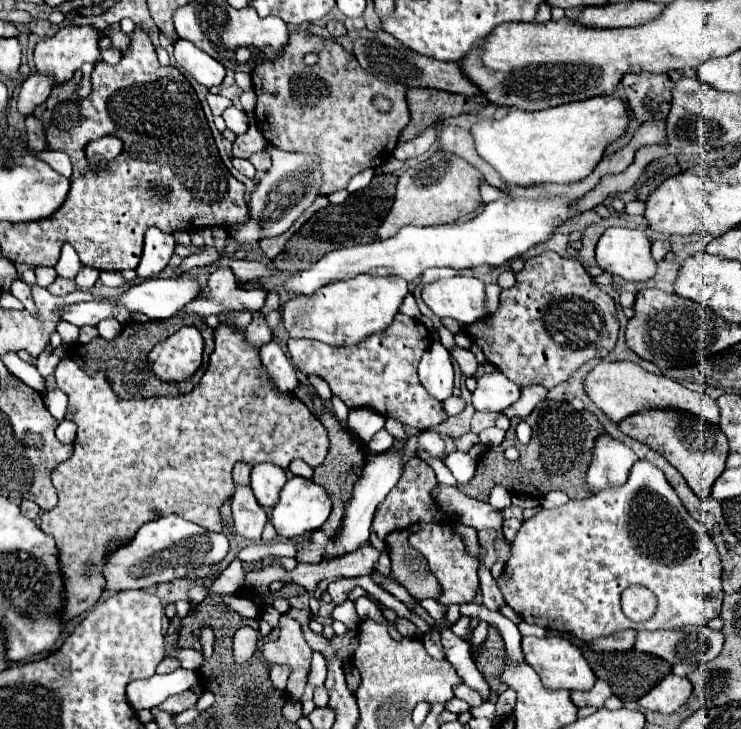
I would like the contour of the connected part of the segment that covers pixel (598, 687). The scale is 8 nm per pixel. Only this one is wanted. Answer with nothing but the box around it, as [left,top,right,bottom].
[571,680,611,708]

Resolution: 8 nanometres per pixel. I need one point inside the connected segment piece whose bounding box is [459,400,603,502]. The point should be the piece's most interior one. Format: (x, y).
(557, 458)

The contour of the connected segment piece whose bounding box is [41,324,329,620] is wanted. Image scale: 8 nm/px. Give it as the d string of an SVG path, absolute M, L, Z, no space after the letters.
M219 324L215 330L215 350L199 386L177 398L119 400L105 374L87 376L71 358L63 358L57 364L55 378L57 388L69 396L65 418L77 424L77 438L71 458L61 462L51 474L59 502L41 516L41 530L53 534L57 540L61 570L67 584L65 620L91 610L105 592L103 568L111 552L111 542L135 536L145 522L175 512L199 526L221 532L219 508L233 494L231 470L237 462L273 462L287 468L291 460L301 458L317 468L329 448L325 426L295 394L279 394L267 386L259 350L251 350L251 346L243 342L243 332L227 324Z

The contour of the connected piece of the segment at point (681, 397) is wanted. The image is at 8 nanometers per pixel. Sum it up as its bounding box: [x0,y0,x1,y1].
[583,360,719,424]

